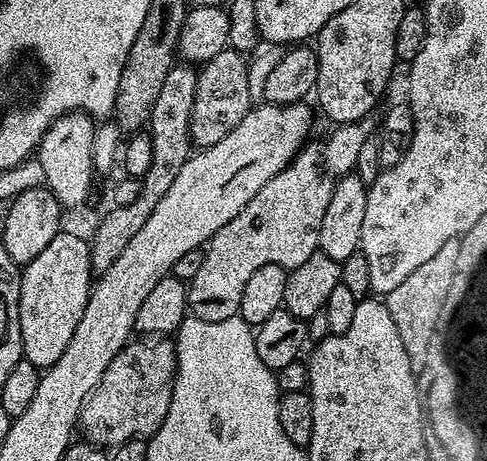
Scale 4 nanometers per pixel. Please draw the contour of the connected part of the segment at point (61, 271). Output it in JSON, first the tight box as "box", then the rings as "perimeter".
{"box":[20,232,90,368],"perimeter":[[[59,232],[36,260],[25,263],[20,270],[22,357],[39,368],[56,364],[56,360],[64,356],[64,348],[68,348],[68,340],[72,340],[90,299],[90,243],[78,234],[66,233]]]}

